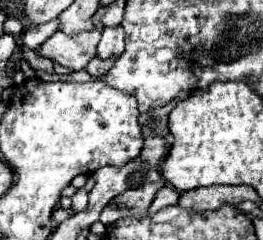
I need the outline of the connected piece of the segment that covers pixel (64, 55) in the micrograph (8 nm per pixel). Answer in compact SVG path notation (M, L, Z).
M57 31L53 37L49 37L41 45L39 55L47 57L71 71L81 71L97 55L99 39L101 39L101 35L97 31L81 31L77 35L65 35L65 33Z

